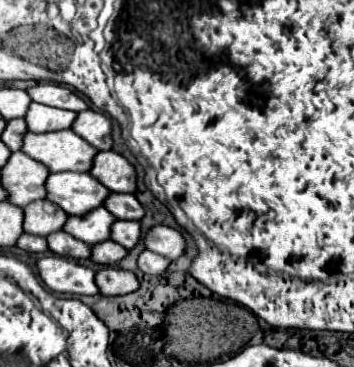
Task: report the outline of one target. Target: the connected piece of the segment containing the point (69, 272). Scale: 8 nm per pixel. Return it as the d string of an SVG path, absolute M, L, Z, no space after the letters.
M50 255L38 259L38 275L48 289L68 295L98 295L98 285L94 283L94 271L90 267L78 265L72 259Z

